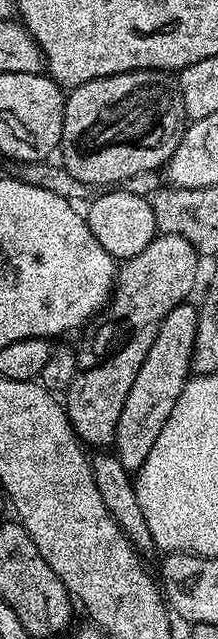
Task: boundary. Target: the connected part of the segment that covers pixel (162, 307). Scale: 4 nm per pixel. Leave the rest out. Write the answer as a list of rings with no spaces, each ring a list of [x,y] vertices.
[[[157,233],[153,242],[146,244],[142,252],[133,258],[125,258],[119,263],[112,297],[103,311],[100,323],[96,326],[96,346],[105,350],[97,362],[88,367],[77,369],[76,379],[66,391],[66,409],[68,419],[72,421],[72,431],[85,447],[108,448],[113,445],[118,416],[122,416],[122,404],[126,404],[126,396],[130,396],[130,387],[134,385],[134,376],[138,376],[138,368],[146,360],[146,352],[150,352],[150,344],[154,344],[154,336],[158,336],[158,328],[175,306],[183,306],[189,301],[188,293],[196,286],[196,249],[190,240],[182,240],[182,236]]]

